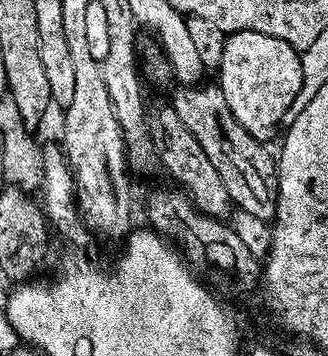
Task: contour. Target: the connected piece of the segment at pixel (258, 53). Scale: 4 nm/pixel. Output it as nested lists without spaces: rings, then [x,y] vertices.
[[[234,31],[226,38],[219,74],[221,92],[227,97],[227,105],[231,105],[231,113],[235,113],[235,121],[251,137],[262,141],[269,141],[277,126],[286,122],[287,109],[291,109],[291,101],[295,101],[303,85],[298,48],[279,37],[254,31]]]

